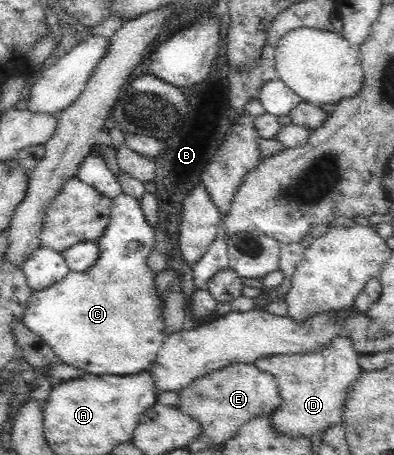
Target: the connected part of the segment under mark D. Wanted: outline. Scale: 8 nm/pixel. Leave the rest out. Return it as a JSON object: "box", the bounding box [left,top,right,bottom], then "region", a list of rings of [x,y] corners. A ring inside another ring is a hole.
{"box":[254,335,362,438],"region":[[[339,335],[314,351],[305,353],[279,353],[277,356],[265,356],[256,360],[254,364],[261,372],[272,373],[278,382],[278,392],[283,397],[283,406],[271,413],[271,421],[276,430],[288,436],[311,438],[323,428],[339,425],[343,420],[344,404],[352,384],[358,382],[362,368],[358,363],[360,354],[353,346],[351,336]]]}

